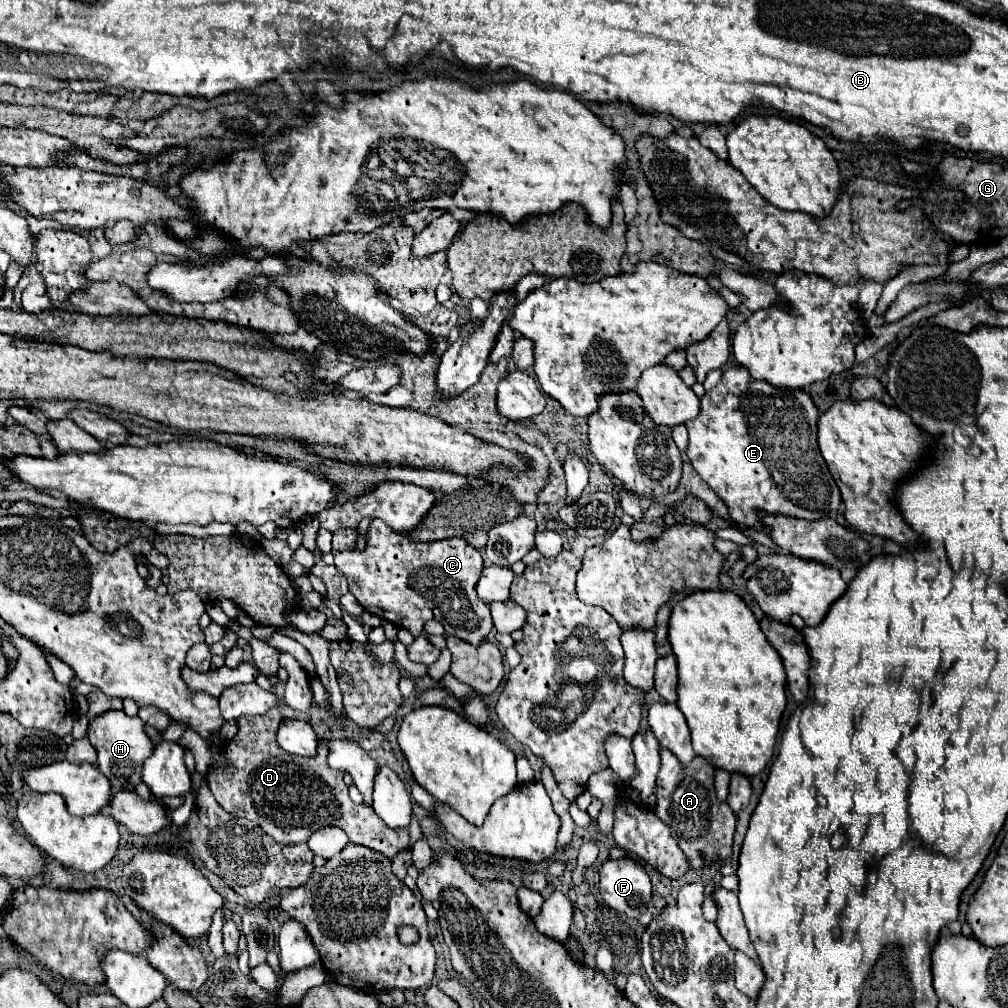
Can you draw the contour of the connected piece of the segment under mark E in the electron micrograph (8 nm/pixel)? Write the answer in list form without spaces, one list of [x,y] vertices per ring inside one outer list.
[[[737,365],[723,371],[721,383],[703,395],[697,419],[687,423],[687,457],[699,477],[729,507],[731,521],[739,527],[767,533],[759,513],[785,515],[807,521],[825,517],[835,519],[841,509],[841,493],[817,445],[817,419],[819,411],[805,391],[781,391],[779,387],[769,387],[769,383],[757,383],[749,379],[749,371],[745,371],[745,367]]]

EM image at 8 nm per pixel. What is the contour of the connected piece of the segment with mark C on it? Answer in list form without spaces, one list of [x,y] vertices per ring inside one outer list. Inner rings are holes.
[[[373,519],[369,525],[365,551],[331,551],[331,553],[335,557],[335,567],[347,577],[349,591],[355,595],[359,605],[365,611],[395,623],[397,627],[405,627],[407,631],[411,631],[413,637],[423,633],[423,623],[427,619],[441,621],[447,635],[455,635],[473,645],[481,643],[493,627],[489,605],[483,603],[475,593],[475,585],[483,571],[483,557],[475,547],[465,543],[465,539],[455,537],[455,539],[415,543],[395,533],[391,527],[387,527],[387,523],[381,523],[381,519]]]

